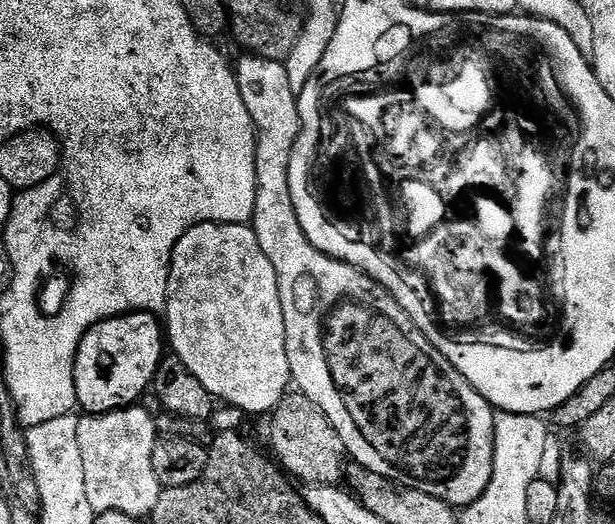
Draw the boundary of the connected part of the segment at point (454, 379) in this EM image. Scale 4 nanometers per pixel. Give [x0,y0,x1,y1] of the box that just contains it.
[235,55,495,507]

